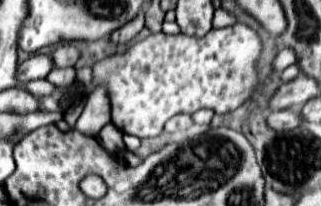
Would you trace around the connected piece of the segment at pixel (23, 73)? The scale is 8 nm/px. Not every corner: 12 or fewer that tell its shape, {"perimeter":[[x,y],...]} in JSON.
{"perimeter":[[34,54],[18,66],[18,78],[46,78],[54,68],[50,54]]}

